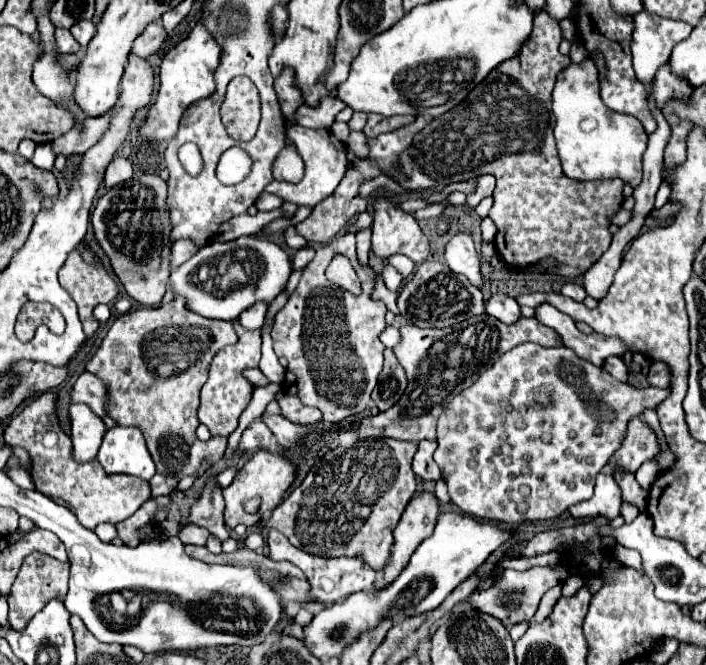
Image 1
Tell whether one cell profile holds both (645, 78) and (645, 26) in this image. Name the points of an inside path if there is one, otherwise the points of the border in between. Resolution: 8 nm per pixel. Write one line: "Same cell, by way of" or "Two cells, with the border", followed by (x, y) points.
Same cell, by way of (645, 52)

